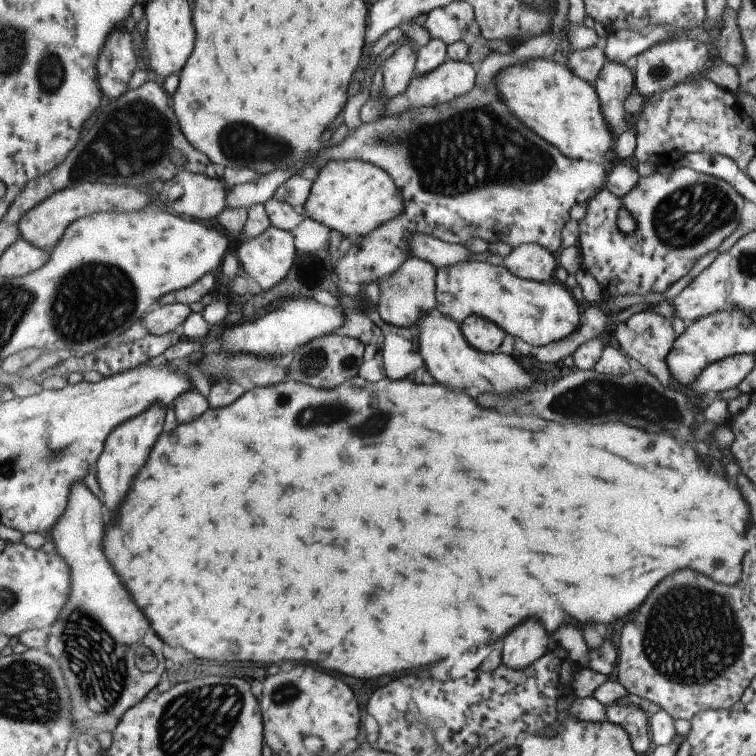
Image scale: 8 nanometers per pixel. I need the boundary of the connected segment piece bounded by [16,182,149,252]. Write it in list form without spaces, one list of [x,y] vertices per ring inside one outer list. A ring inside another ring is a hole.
[[[83,183],[71,185],[58,190],[45,200],[21,215],[17,221],[18,238],[32,244],[42,251],[50,251],[53,245],[65,234],[69,224],[85,216],[99,212],[137,212],[145,210],[148,205],[148,195],[139,191],[141,188],[123,186],[123,184]]]

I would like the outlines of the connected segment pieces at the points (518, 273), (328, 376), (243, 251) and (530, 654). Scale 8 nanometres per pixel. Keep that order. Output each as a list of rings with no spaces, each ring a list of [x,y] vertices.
[[[523,244],[510,254],[496,261],[511,276],[536,282],[552,281],[557,255],[551,254],[537,244]]]
[[[333,332],[308,341],[294,354],[291,364],[287,366],[284,380],[329,390],[358,376],[363,362],[364,345],[357,339],[344,336],[340,332]]]
[[[270,225],[264,232],[241,243],[237,261],[244,273],[263,291],[277,285],[293,265],[296,249],[291,232]]]
[[[527,618],[519,622],[505,638],[503,638],[503,652],[501,652],[500,663],[511,670],[521,670],[533,664],[541,656],[541,648],[545,654],[545,646],[549,642],[549,636],[545,628],[535,620]]]

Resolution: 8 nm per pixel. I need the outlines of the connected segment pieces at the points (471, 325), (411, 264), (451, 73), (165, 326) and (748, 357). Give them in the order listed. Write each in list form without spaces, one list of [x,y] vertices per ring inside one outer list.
[[[467,316],[458,327],[467,344],[481,353],[495,353],[505,335],[501,328],[479,316]]]
[[[408,257],[401,265],[385,280],[377,282],[379,289],[379,300],[377,300],[376,311],[381,320],[394,327],[408,328],[412,330],[415,324],[436,306],[434,296],[434,279],[437,268],[429,262],[418,257]]]
[[[446,59],[441,66],[429,72],[429,74],[423,74],[423,76],[415,75],[407,88],[403,90],[403,93],[391,98],[387,104],[385,104],[384,116],[393,116],[393,114],[401,114],[401,112],[407,112],[411,108],[419,108],[419,106],[436,106],[437,104],[449,103],[449,100],[469,92],[474,86],[475,80],[475,66],[467,61],[453,61]]]
[[[182,303],[156,304],[143,317],[142,325],[149,335],[165,335],[178,332],[181,322],[191,313],[187,305]]]
[[[753,354],[730,355],[713,364],[707,364],[687,388],[696,394],[706,392],[717,394],[736,388],[751,370],[753,370]]]

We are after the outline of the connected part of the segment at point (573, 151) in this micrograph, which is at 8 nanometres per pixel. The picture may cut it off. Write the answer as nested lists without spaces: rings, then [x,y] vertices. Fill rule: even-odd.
[[[531,59],[499,70],[492,80],[497,98],[509,112],[565,158],[590,162],[593,158],[596,162],[606,152],[613,151],[616,138],[611,136],[601,116],[594,86],[575,76],[567,66],[553,60]]]

